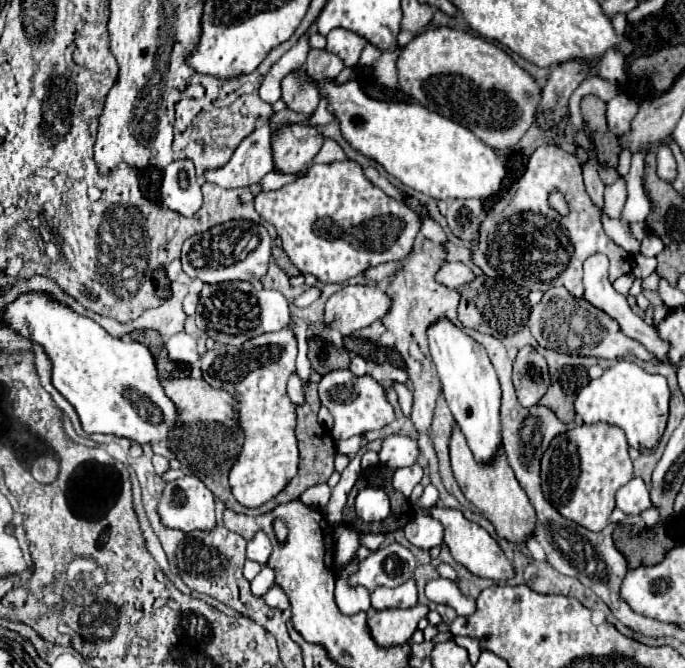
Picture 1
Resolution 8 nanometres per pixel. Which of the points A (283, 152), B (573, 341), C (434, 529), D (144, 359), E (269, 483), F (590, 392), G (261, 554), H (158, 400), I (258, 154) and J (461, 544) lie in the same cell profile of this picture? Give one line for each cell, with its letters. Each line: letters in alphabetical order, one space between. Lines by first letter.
A
B
C
D H
E
F
G
I
J

